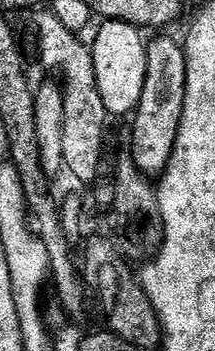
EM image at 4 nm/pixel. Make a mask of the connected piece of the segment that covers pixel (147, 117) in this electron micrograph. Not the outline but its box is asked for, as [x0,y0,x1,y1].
[131,33,187,177]

